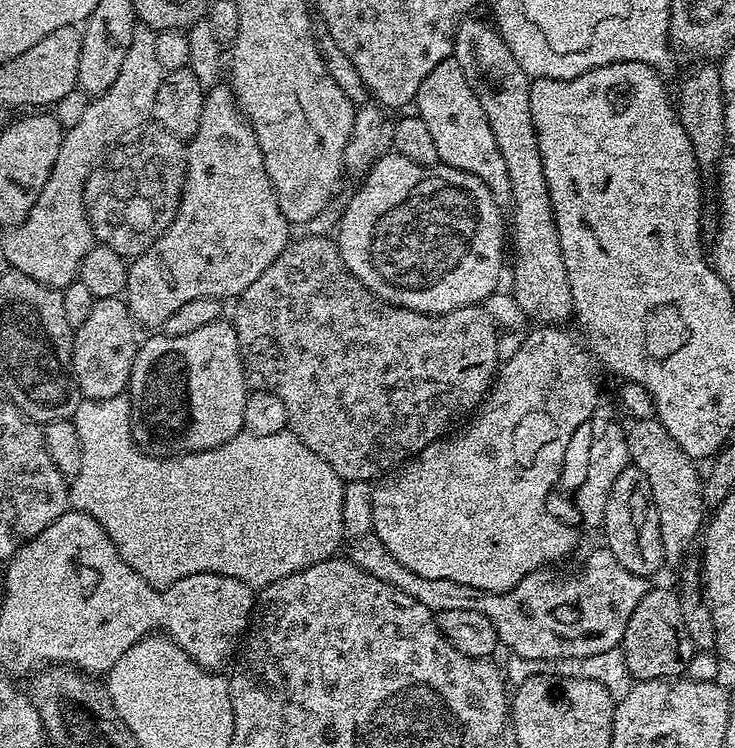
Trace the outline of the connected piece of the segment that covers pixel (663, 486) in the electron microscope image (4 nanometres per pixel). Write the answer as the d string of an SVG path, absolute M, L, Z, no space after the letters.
M629 419L626 424L628 433L628 454L631 463L650 482L650 494L658 510L658 526L662 538L664 559L669 565L679 565L689 555L692 543L697 543L706 524L706 505L702 498L702 472L697 461L686 454L674 438L660 425L659 420Z

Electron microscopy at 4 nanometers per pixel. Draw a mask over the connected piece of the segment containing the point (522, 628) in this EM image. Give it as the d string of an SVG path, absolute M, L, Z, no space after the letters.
M360 534L349 546L346 552L347 559L351 560L354 566L366 570L378 582L386 582L386 586L394 586L402 590L402 594L410 594L414 602L422 602L434 614L442 610L476 610L478 614L486 614L490 622L496 628L496 639L501 645L504 644L516 656L524 660L575 660L581 662L586 657L600 654L611 648L620 648L624 643L626 634L626 622L630 622L630 614L634 614L638 602L648 593L650 584L647 579L638 574L630 574L618 558L607 546L596 548L588 556L584 569L577 574L573 580L555 580L547 576L547 571L537 570L526 574L518 586L514 586L509 592L483 592L470 586L462 586L462 582L450 582L446 578L422 578L422 574L414 574L374 534Z

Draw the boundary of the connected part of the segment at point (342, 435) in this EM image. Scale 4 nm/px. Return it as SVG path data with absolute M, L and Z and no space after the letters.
M304 236L301 240L293 239L284 247L282 254L246 286L246 290L235 301L236 320L234 327L240 357L244 363L244 374L249 389L261 392L272 392L282 398L282 406L286 406L288 428L305 444L322 462L330 466L340 475L340 479L375 481L416 456L427 444L433 444L445 434L451 433L457 427L456 423L467 421L480 407L484 397L488 395L493 379L498 371L496 358L496 337L498 325L488 313L487 307L471 304L465 308L456 308L452 312L415 312L409 308L400 308L396 304L385 304L376 299L369 288L358 277L353 276L344 266L344 259L340 257L339 247L332 244L324 236Z

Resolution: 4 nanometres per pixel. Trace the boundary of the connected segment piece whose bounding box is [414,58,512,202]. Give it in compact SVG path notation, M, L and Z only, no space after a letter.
M455 58L438 62L438 66L426 74L422 86L418 86L414 108L430 129L441 165L474 174L474 178L482 181L497 201L504 202L511 197L506 162L502 160L498 142L494 140L494 130L490 130L490 122L486 122L486 113L482 111L482 102L478 102L474 90L470 90L470 82L466 82L466 74L462 74L462 66L458 66Z

